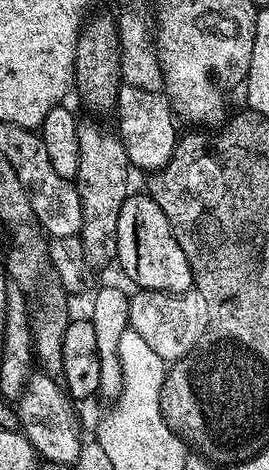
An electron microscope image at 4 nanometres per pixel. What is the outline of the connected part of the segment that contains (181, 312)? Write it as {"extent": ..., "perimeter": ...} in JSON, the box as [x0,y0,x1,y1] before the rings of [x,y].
{"extent":[129,289,208,357],"perimeter":[[[142,289],[142,297],[146,297],[146,313],[136,313],[134,304],[129,305],[130,330],[138,333],[154,353],[162,357],[179,357],[191,355],[201,346],[208,329],[208,310],[202,301],[202,297],[195,289],[184,292],[183,295],[171,295],[165,291],[145,291]]]}

